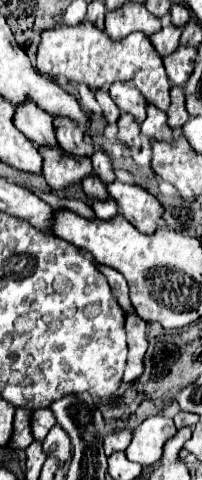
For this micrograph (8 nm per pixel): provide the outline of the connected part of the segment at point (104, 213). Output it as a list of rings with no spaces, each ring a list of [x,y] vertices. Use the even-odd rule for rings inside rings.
[[[108,198],[108,200],[104,200],[104,202],[94,200],[94,202],[92,202],[92,208],[94,208],[94,212],[96,212],[96,216],[98,216],[100,220],[112,220],[114,216],[118,216],[118,204],[116,204],[114,198]]]

